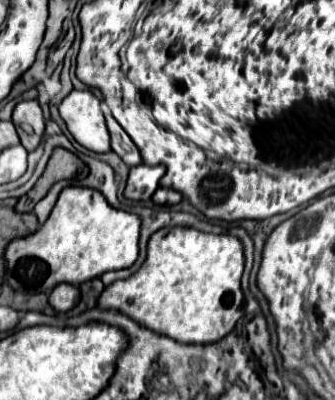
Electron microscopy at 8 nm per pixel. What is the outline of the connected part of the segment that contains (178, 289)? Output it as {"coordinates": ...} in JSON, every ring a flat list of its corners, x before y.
{"coordinates":[[169,227,169,229,159,229,157,233,151,235,149,243,147,243,147,257,143,261,143,265,127,279,123,281,113,281,109,287,103,289,103,293,97,299,97,307,105,307,105,309,115,309,121,311,123,315,129,315,129,319,133,319,135,323,139,323,141,327,149,329,149,331,157,331,157,335,165,335,171,337,173,341,179,343,197,343,197,345,207,345,207,343,215,343,221,341,227,333,233,331,235,323,241,319,243,315,243,293,241,293,241,275,243,275,243,265,245,265,245,257,243,257,243,247,239,243,239,239,231,237,231,235,213,235,213,233,203,233,203,231,195,231,195,229,185,229,185,227]]}

